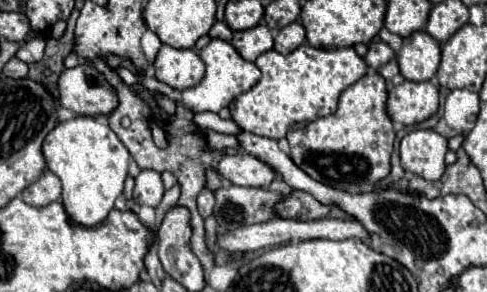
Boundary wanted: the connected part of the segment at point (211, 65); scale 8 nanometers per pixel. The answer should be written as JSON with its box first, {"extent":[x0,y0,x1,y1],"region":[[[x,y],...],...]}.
{"extent":[181,39,261,113],"region":[[[211,39],[211,43],[201,51],[201,59],[207,67],[205,77],[195,85],[185,91],[181,91],[181,103],[193,111],[193,113],[203,113],[203,111],[213,111],[219,113],[219,109],[227,107],[235,97],[241,93],[249,91],[261,77],[261,71],[257,69],[255,63],[245,61],[227,41],[221,39]]]}

